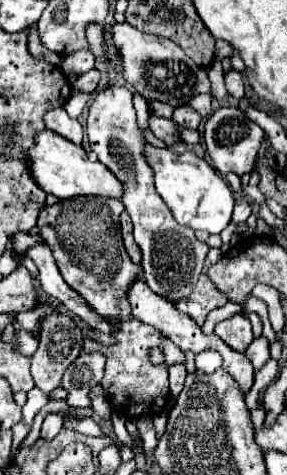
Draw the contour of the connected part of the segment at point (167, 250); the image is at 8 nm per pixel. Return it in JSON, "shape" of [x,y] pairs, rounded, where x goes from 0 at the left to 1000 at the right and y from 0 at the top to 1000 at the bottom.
{"shape":[[[390,181],[341,198],[307,240],[307,295],[321,320],[341,324],[341,337],[425,383],[432,408],[425,429],[467,467],[467,505],[495,526],[495,568],[502,594],[544,619],[620,636],[655,627],[690,594],[690,581],[725,535],[725,518],[690,509],[676,484],[627,476],[599,446],[578,438],[571,421],[537,396],[537,366],[502,328],[502,282],[474,261],[474,236],[460,223],[460,189]]]}

